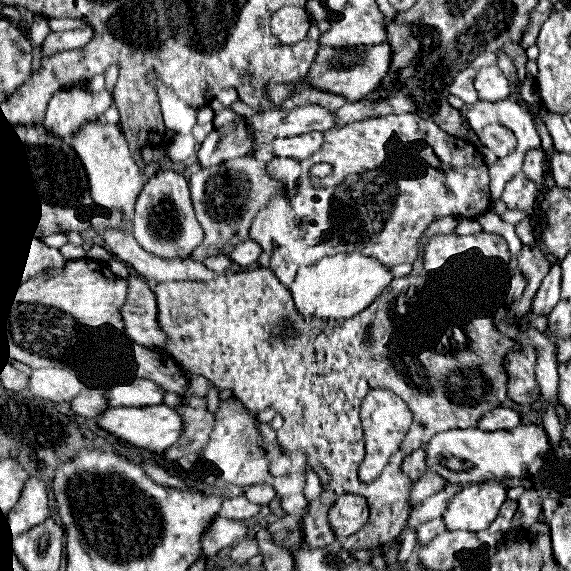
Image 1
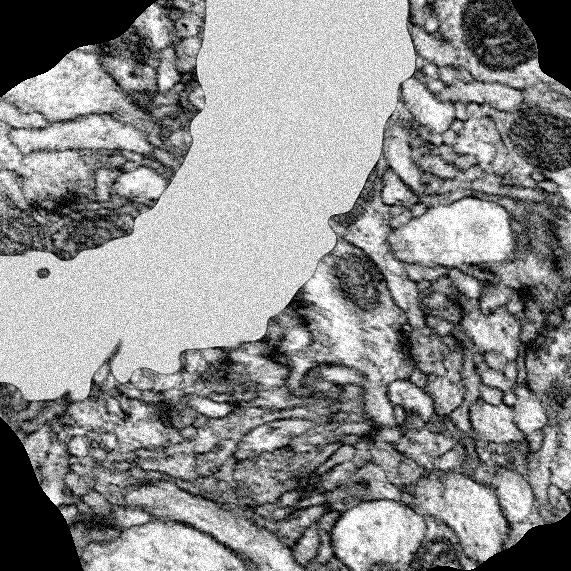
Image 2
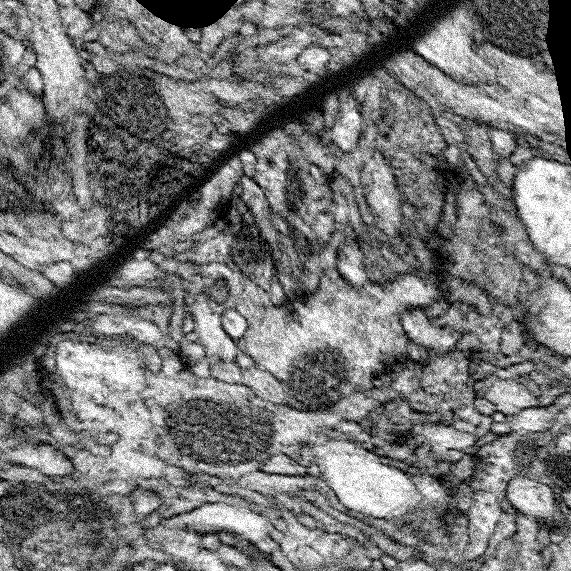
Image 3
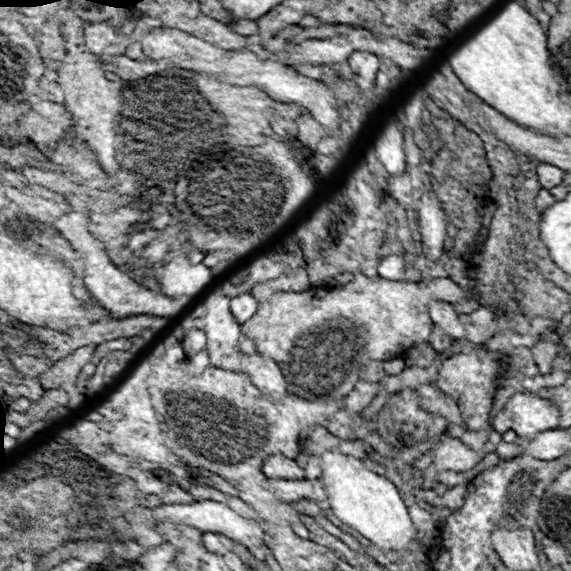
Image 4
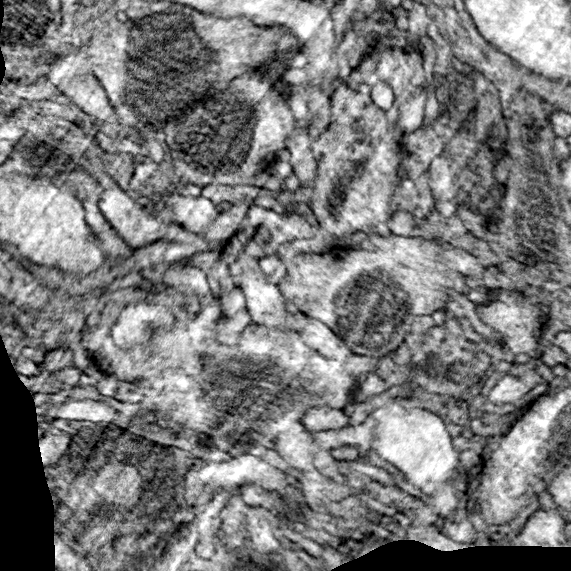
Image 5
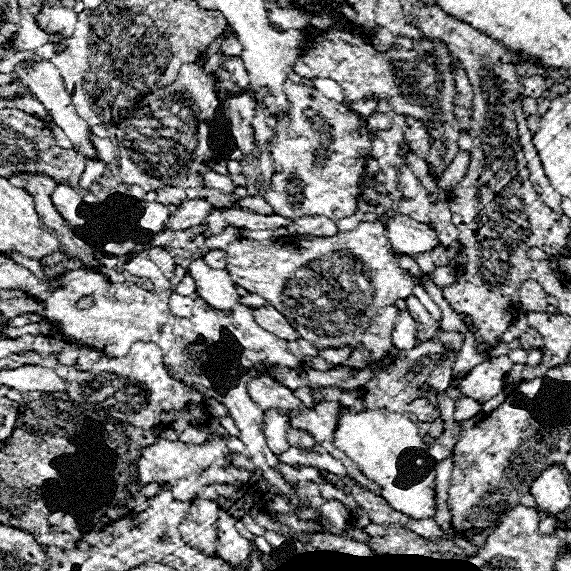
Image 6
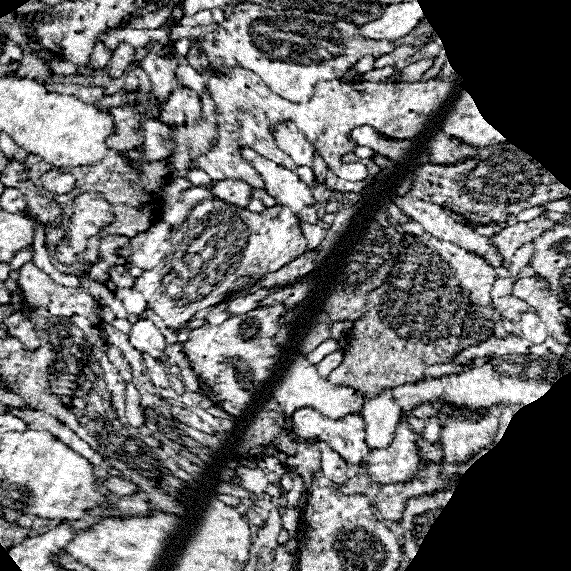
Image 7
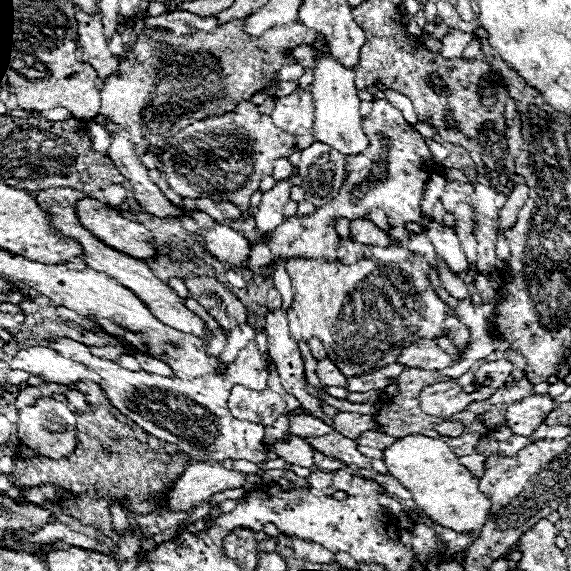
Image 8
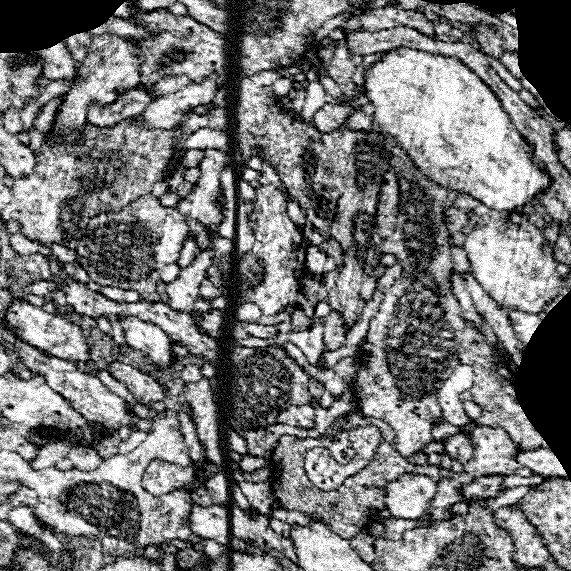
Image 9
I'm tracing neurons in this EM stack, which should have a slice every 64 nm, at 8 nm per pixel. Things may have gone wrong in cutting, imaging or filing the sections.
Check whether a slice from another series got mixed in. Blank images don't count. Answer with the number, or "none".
1

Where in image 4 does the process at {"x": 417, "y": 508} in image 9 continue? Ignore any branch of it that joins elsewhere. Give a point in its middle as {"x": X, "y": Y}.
{"x": 450, "y": 455}

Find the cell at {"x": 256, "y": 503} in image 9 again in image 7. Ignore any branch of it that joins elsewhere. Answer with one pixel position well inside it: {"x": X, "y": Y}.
{"x": 158, "y": 138}

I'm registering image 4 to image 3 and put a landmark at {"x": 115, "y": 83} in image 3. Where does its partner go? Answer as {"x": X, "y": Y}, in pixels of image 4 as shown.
{"x": 145, "y": 86}

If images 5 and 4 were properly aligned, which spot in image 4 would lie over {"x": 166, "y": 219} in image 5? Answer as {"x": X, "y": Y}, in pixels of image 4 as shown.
{"x": 155, "y": 292}

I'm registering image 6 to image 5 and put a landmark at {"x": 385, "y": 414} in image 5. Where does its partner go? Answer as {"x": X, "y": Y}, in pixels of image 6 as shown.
{"x": 338, "y": 407}

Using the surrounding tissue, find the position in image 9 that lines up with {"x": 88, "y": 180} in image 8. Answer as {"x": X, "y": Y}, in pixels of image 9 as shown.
{"x": 14, "y": 277}

